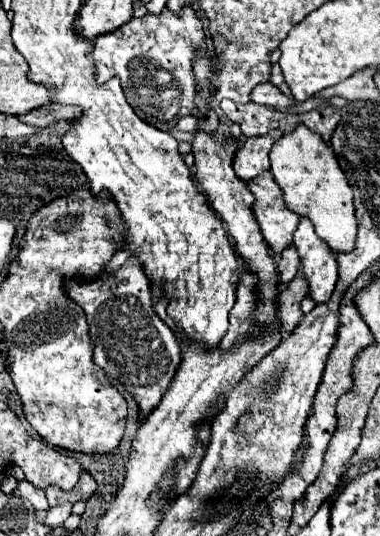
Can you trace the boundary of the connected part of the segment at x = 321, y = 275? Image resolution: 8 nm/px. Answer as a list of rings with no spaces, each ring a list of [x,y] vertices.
[[[302,219],[296,233],[294,245],[304,265],[304,277],[310,283],[310,295],[316,303],[326,303],[336,287],[338,265],[336,257],[326,249],[326,243],[314,233],[314,225]]]

